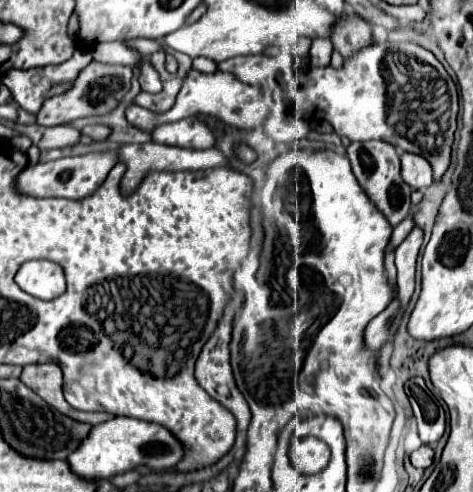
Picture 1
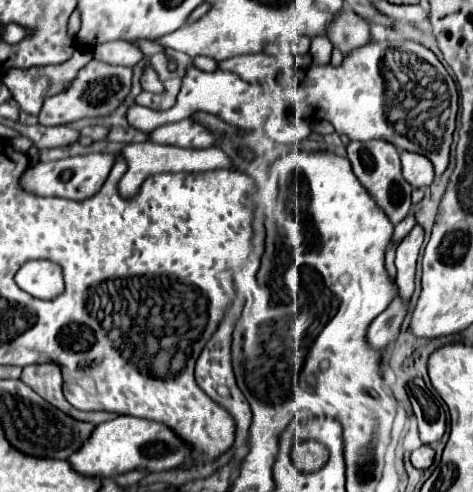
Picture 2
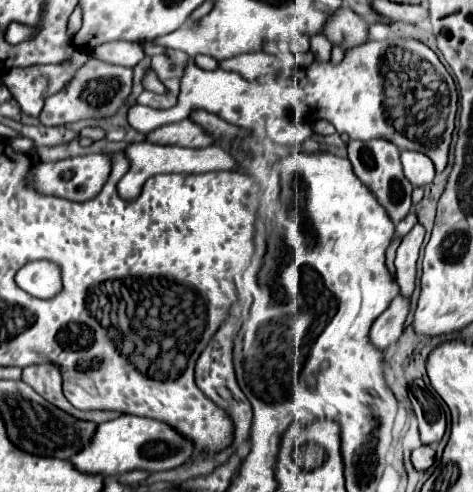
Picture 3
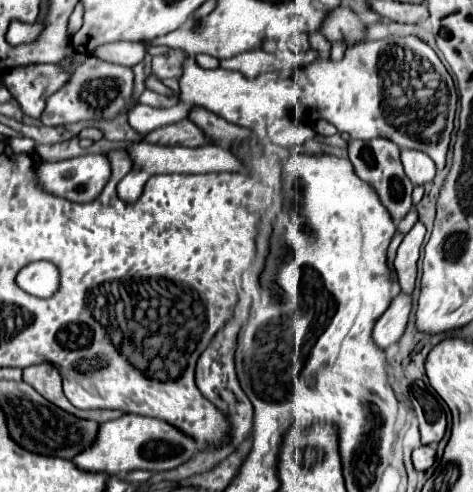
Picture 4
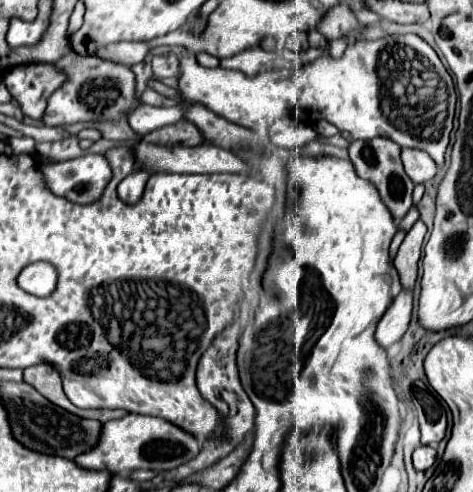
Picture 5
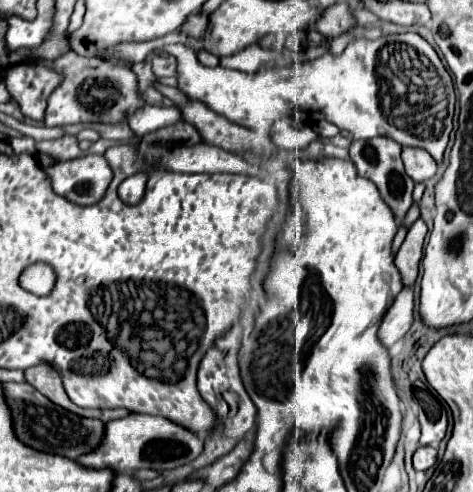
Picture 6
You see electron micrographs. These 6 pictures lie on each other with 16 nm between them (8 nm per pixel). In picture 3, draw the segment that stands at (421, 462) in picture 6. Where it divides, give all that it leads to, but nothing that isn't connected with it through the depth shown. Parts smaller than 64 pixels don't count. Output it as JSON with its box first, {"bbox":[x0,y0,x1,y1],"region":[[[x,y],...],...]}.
{"bbox":[412,446,434,470],"region":[[[420,446],[412,452],[412,464],[416,470],[428,470],[434,464],[434,448],[432,446]]]}

